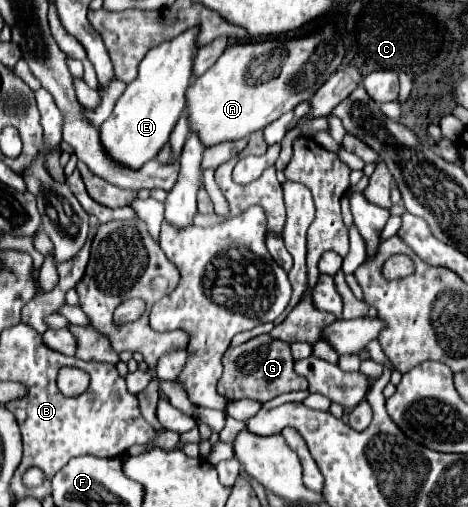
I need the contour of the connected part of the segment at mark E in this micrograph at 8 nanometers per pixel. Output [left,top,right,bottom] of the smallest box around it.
[100,28,198,170]

